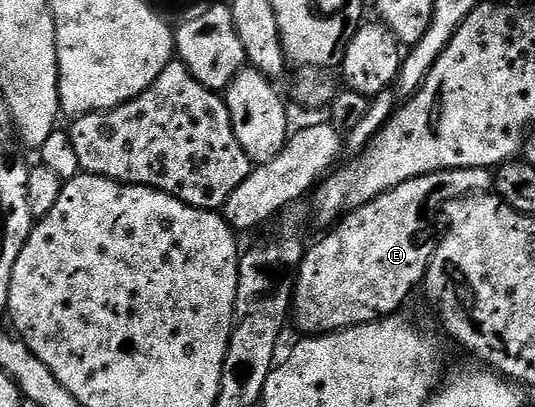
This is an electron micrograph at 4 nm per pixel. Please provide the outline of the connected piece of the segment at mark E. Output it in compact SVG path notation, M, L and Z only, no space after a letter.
M466 167L434 171L410 179L378 195L370 203L351 210L335 226L337 229L333 233L326 234L313 249L311 247L305 252L296 270L294 319L296 315L296 325L301 329L301 334L336 333L339 329L348 329L351 325L370 323L380 320L381 317L399 314L400 304L415 289L417 292L418 286L423 282L426 271L430 267L430 259L436 250L438 233L432 230L432 216L460 197L489 192L493 185L492 169Z

